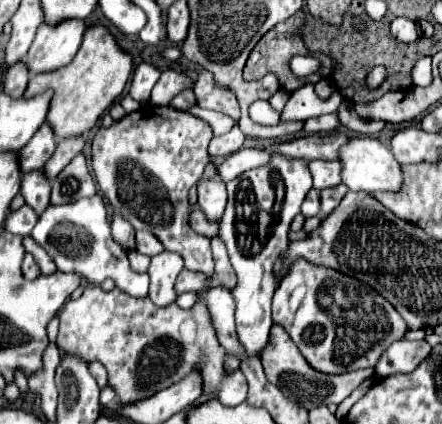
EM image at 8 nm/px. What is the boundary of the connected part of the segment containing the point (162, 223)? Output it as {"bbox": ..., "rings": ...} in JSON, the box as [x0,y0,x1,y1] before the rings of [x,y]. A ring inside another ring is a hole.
{"bbox":[93,105,213,275],"rings":[[[145,105],[139,111],[115,121],[111,127],[101,127],[93,137],[93,173],[101,193],[109,199],[111,207],[119,211],[133,225],[133,229],[145,229],[153,233],[165,245],[167,251],[179,253],[187,269],[207,271],[207,275],[213,275],[211,245],[209,237],[195,233],[189,227],[191,211],[187,203],[187,193],[197,183],[197,179],[201,179],[207,163],[211,161],[207,153],[207,145],[211,139],[213,129],[207,121],[191,115],[189,111],[157,105]]]}

